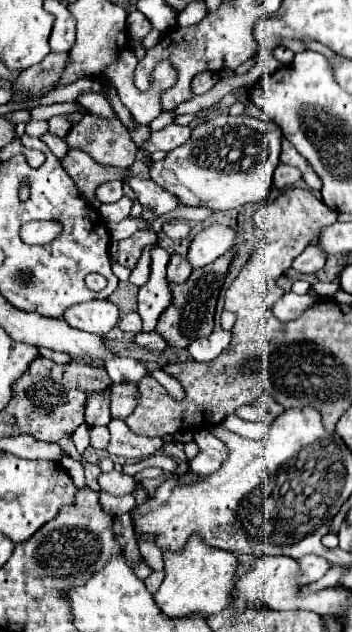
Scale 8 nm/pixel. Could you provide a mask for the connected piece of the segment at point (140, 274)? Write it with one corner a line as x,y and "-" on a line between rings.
151,244
151,246
147,246
147,248
143,250
141,260
137,262
135,270
131,272
129,282
131,282
133,286
145,286
145,282
149,280
149,264
151,264
151,254
149,254
149,250
151,250
153,246
157,246
157,244

